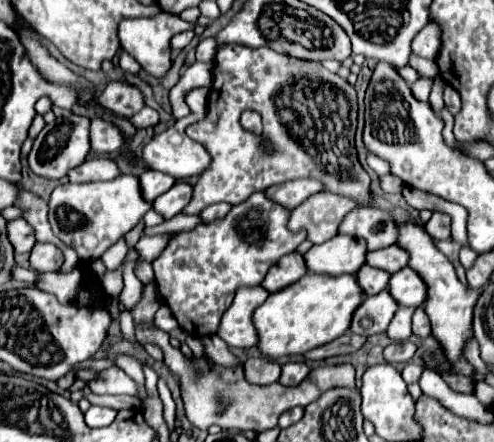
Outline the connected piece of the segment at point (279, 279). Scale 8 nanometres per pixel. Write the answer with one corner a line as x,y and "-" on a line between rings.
294,251
290,255
282,257
282,261
278,261
278,265
274,265
274,269
270,269
262,287
266,287
270,293
274,293
274,291
280,291
282,287
298,281
306,273
308,273
308,267
306,267
304,255

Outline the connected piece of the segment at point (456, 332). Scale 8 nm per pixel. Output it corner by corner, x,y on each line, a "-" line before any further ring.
402,225
398,227
400,235
396,245
402,245
408,253
410,253
410,263
408,267
416,269
420,273
420,277
426,281
428,285
428,299
424,303
424,309
432,321
432,335
442,343
446,357
454,363
454,371
458,373
466,373
468,377
472,377
474,367
464,359
462,349
466,345
466,339
472,335
470,329
470,321
472,321
472,311
474,311
474,301
478,299
478,289
468,289
466,285
462,285
454,273
452,263
434,247
430,235
418,227
418,225

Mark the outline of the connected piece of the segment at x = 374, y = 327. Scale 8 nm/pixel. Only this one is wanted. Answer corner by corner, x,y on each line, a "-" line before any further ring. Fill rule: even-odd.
382,291
378,295
366,297
364,303
356,309
350,331
370,337
376,333
384,333
390,325
394,313
398,311
398,303
390,295
390,291

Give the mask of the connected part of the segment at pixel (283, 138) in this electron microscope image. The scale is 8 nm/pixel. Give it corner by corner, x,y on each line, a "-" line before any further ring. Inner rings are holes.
224,45
224,49
218,51
214,57
212,73
214,81
208,95
208,115
204,121
194,123
186,129
186,135
190,139
206,147
208,155
212,157
212,167
200,175
200,181
194,185
194,197
186,205
184,213
196,215
206,205
220,201
236,205
246,197
250,197
250,193
254,191
262,191
272,185
302,177
314,177
322,181
328,191
356,199
360,205
370,205
370,195
368,195
370,177
358,163
354,149
356,115
358,115
356,89
348,85
346,79
340,79
336,73
330,73
320,63
286,57
274,53
272,49
250,49
244,45
-
248,109
260,113
264,123
262,137
246,131
240,125
240,115
242,111
-
262,139
268,139
272,143
274,147
272,155
262,153
260,149

